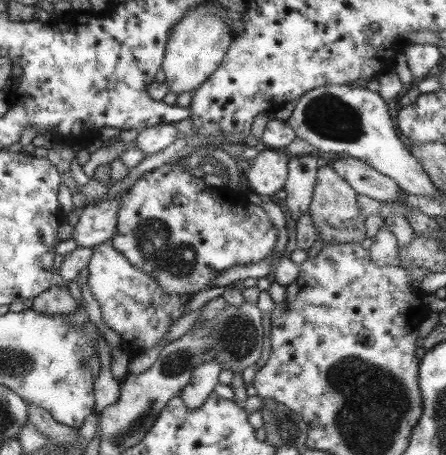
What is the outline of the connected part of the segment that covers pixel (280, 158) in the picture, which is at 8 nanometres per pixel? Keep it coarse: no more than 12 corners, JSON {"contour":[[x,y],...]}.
{"contour":[[265,149],[245,168],[247,188],[274,198],[284,188],[289,154]]}

